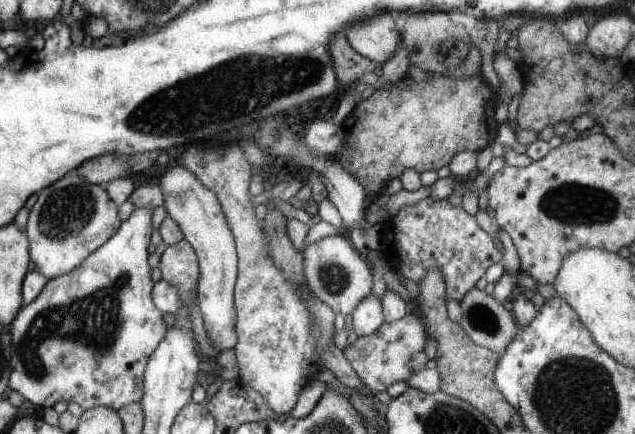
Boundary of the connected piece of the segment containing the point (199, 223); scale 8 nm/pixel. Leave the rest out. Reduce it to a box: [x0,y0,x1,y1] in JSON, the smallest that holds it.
[158,167,239,353]

